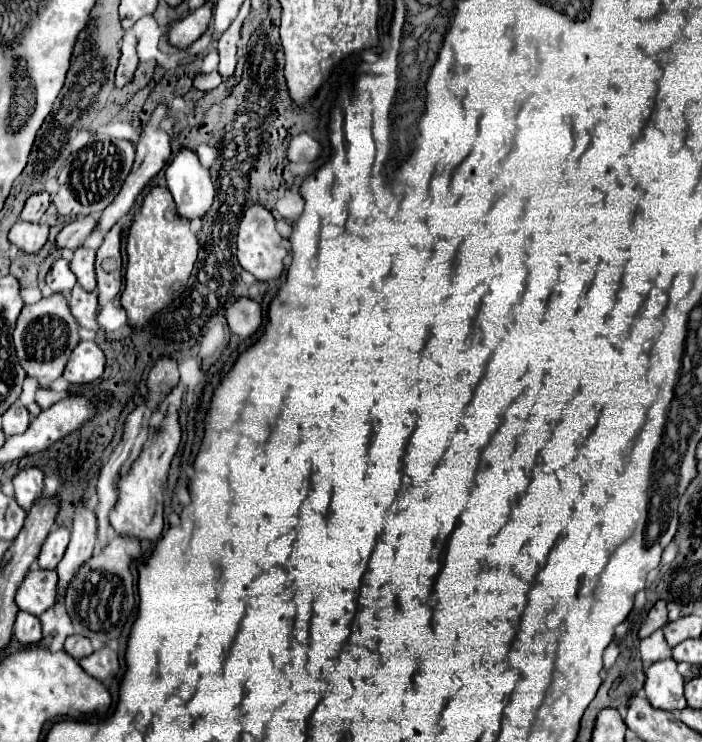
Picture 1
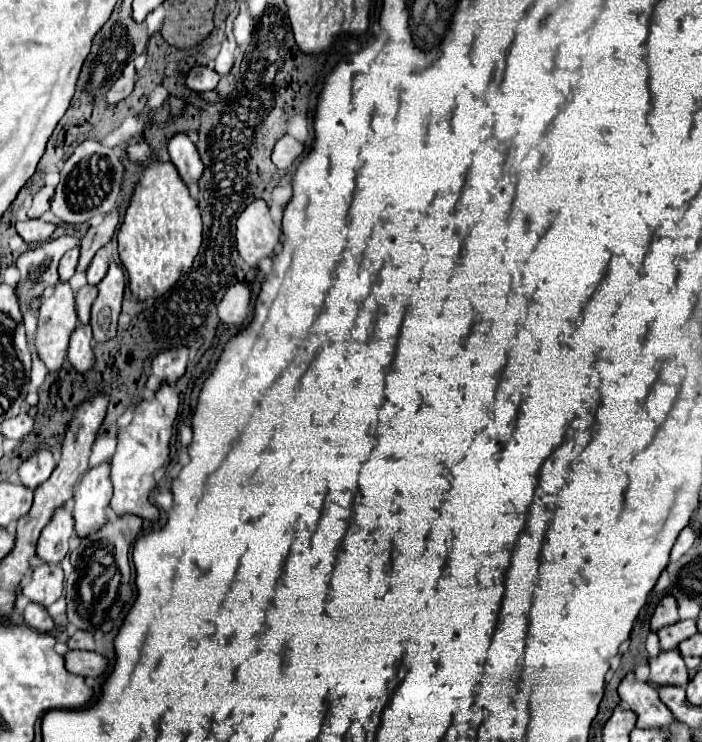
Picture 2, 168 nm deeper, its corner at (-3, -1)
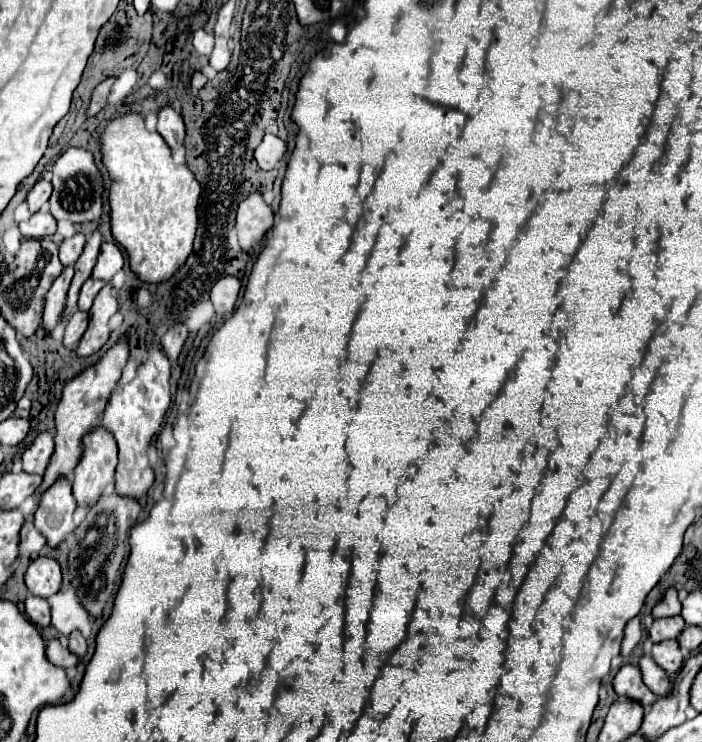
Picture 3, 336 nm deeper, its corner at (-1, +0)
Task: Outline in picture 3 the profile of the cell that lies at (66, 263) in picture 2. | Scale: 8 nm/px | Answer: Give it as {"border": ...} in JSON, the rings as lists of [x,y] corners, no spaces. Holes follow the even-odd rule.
{"border":[[[77,232],[75,236],[71,236],[71,238],[67,238],[67,240],[61,242],[61,246],[59,246],[59,258],[61,258],[63,266],[69,266],[69,264],[75,264],[77,262],[77,258],[83,252],[85,240],[87,240],[85,234]]]}

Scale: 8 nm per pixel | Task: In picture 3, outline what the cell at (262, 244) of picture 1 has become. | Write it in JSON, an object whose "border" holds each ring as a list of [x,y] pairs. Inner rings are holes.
{"border":[[[259,192],[247,196],[237,208],[237,232],[239,244],[243,250],[251,250],[255,242],[259,242],[265,232],[273,226],[273,210],[265,204]]]}

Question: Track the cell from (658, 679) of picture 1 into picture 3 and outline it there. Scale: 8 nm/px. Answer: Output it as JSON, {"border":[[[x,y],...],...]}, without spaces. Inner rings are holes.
{"border":[[[663,640],[663,642],[657,642],[653,644],[653,660],[667,672],[675,674],[681,670],[681,664],[683,664],[683,656],[681,656],[681,650],[679,650],[679,644],[677,640]]]}

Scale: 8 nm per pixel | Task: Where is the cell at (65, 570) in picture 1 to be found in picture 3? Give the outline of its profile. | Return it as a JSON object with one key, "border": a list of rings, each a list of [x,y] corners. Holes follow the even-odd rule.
{"border":[[[103,426],[93,428],[89,434],[83,436],[83,454],[79,464],[73,470],[73,496],[77,504],[91,504],[95,502],[107,484],[113,482],[117,466],[117,444],[113,438],[113,432],[105,430]]]}

